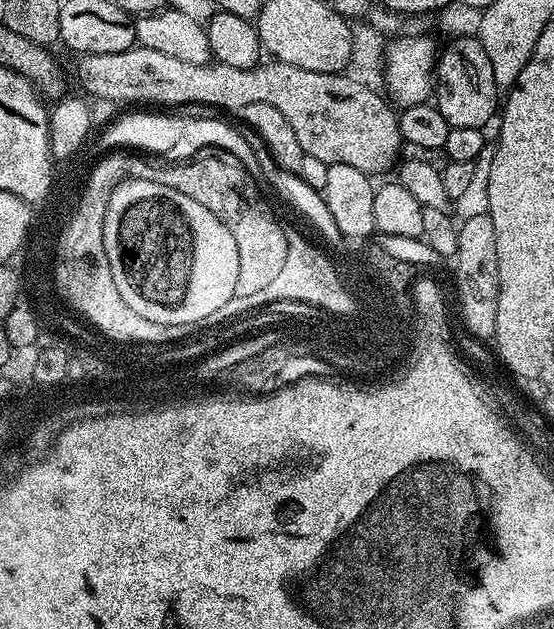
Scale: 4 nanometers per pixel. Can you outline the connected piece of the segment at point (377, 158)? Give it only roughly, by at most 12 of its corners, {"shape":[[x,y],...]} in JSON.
{"shape":[[142,47],[74,58],[131,107],[268,101],[304,154],[376,175],[396,110],[343,73],[198,65]]}

